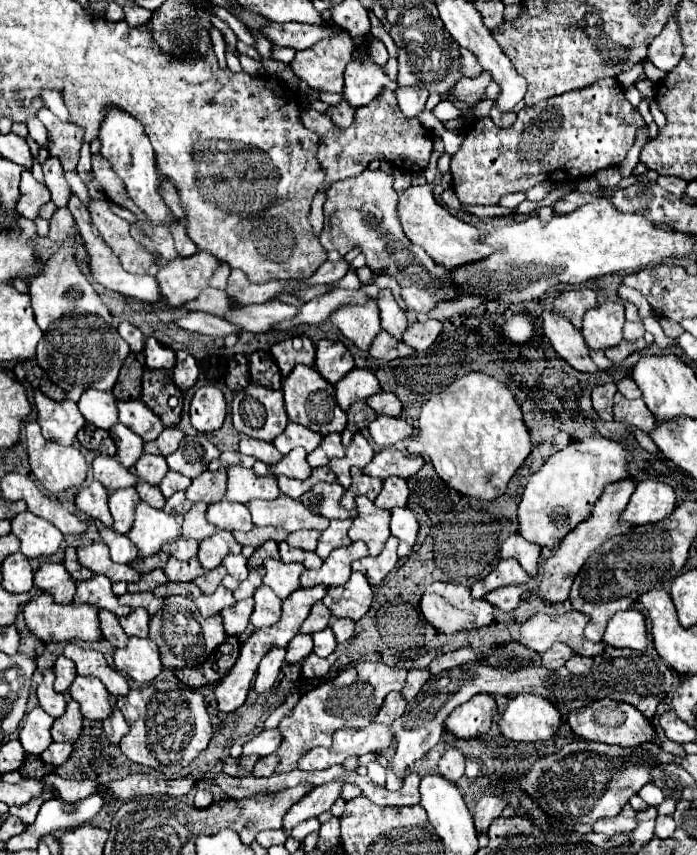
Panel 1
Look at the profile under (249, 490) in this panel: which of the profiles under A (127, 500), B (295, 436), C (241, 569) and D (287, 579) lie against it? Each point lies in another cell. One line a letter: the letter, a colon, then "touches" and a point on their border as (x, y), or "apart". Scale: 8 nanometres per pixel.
A: apart
B: apart
C: apart
D: apart

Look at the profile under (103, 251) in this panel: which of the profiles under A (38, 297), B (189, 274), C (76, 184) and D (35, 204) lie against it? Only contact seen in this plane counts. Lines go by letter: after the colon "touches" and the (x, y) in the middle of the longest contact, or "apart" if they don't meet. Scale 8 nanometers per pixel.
A: touches (84, 248)
B: touches (159, 292)
C: touches (79, 199)
D: apart

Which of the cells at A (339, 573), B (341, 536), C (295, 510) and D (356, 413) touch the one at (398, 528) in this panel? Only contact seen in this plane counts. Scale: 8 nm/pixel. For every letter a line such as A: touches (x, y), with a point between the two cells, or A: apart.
A: apart
B: apart
C: apart
D: apart

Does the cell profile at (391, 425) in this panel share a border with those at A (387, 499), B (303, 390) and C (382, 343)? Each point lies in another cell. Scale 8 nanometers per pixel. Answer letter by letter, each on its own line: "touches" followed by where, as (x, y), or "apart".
A: apart
B: apart
C: apart

